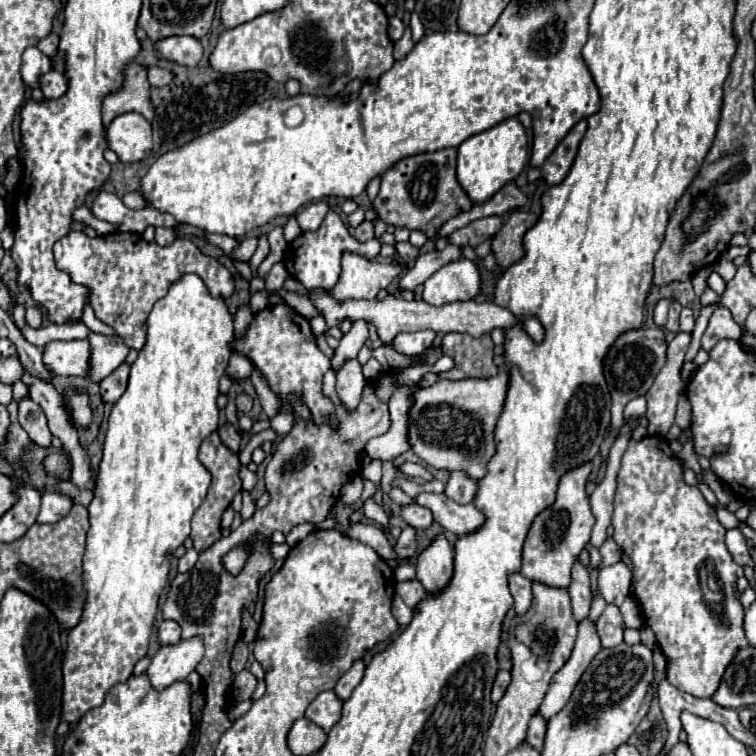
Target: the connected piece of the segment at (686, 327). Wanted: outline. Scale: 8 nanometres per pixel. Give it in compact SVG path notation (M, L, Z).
M682 308L682 312L680 312L680 330L682 332L692 332L692 328L694 328L694 316L692 316L692 308Z

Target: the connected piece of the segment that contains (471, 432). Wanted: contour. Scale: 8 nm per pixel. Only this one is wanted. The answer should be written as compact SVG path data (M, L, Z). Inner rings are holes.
M498 372L494 378L470 378L470 380L438 380L432 386L416 388L412 392L412 406L408 410L408 442L414 454L418 454L428 466L452 470L464 470L470 478L480 480L486 474L486 462L494 454L494 426L502 412L508 388L508 374Z

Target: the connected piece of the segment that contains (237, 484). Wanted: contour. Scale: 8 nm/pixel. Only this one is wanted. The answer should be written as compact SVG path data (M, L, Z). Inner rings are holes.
M212 432L200 446L200 462L210 470L212 474L212 484L208 490L208 496L204 498L202 506L196 510L194 518L192 518L192 534L190 538L194 540L194 548L198 552L204 552L210 544L214 544L220 538L220 518L222 512L230 506L232 498L236 492L242 490L242 482L238 478L238 470L240 470L240 460L222 444L218 432Z

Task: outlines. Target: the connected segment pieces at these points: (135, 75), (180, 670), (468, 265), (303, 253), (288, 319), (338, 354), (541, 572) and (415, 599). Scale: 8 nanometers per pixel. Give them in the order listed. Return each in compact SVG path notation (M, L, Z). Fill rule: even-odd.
M130 64L126 70L122 90L118 94L106 96L102 102L104 126L108 126L116 116L124 112L140 112L148 122L152 122L154 110L150 94L152 86L148 82L148 68L142 64Z
M192 636L190 640L180 640L178 644L160 646L158 654L152 658L148 666L150 682L156 690L164 690L176 680L188 678L190 672L196 670L204 656L204 640L202 636Z
M460 258L442 266L424 282L422 298L432 306L442 306L456 300L472 300L478 292L480 292L478 266L468 258Z
M330 210L318 230L314 230L314 232L302 232L296 240L292 240L288 244L282 264L286 266L288 274L292 278L300 280L308 290L310 288L332 288L338 282L338 276L340 276L340 260L342 260L342 256L346 252L352 252L352 254L358 254L358 256L364 256L364 258L372 260L380 252L380 242L376 238L372 238L368 242L358 242L348 232L348 228L342 222L342 218L336 212Z
M288 304L268 306L258 312L246 332L244 340L234 340L232 348L252 360L252 364L266 376L270 388L280 396L296 392L312 410L314 420L320 424L326 416L332 418L334 408L328 398L322 396L322 376L326 374L326 354L318 350L310 324Z
M356 320L350 328L348 334L342 336L338 348L334 350L334 356L330 358L332 362L332 370L338 372L338 368L342 368L342 364L346 360L356 360L360 348L366 344L370 334L370 324L366 324L366 320Z
M584 464L564 474L558 486L556 502L536 516L528 532L528 538L524 542L524 552L522 552L520 574L526 576L528 580L540 582L552 588L566 588L566 590L570 588L574 562L578 560L584 546L590 542L592 524L594 524L594 516L590 512L588 494L586 494L586 482L588 482L590 470L592 466Z
M404 580L404 582L398 582L396 584L396 594L402 596L402 600L414 608L426 594L426 590L422 588L422 584L418 580Z

